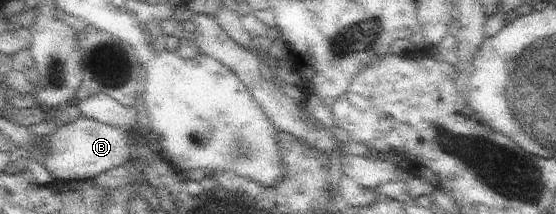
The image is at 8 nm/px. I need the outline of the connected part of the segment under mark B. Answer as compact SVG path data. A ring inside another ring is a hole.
M82 116L59 126L53 135L45 136L39 141L40 150L45 157L43 165L59 181L95 180L102 173L109 173L113 168L123 166L131 160L131 137L133 134L129 131Z

